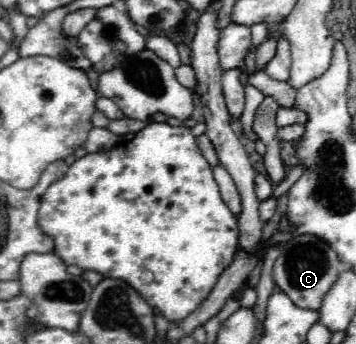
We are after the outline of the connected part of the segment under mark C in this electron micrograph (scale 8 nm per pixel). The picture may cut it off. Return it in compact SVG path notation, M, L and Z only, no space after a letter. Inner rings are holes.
M299 235L285 243L281 255L273 265L273 281L279 291L283 291L297 307L301 309L319 309L325 293L337 281L339 275L339 257L337 253L321 239L313 235Z

